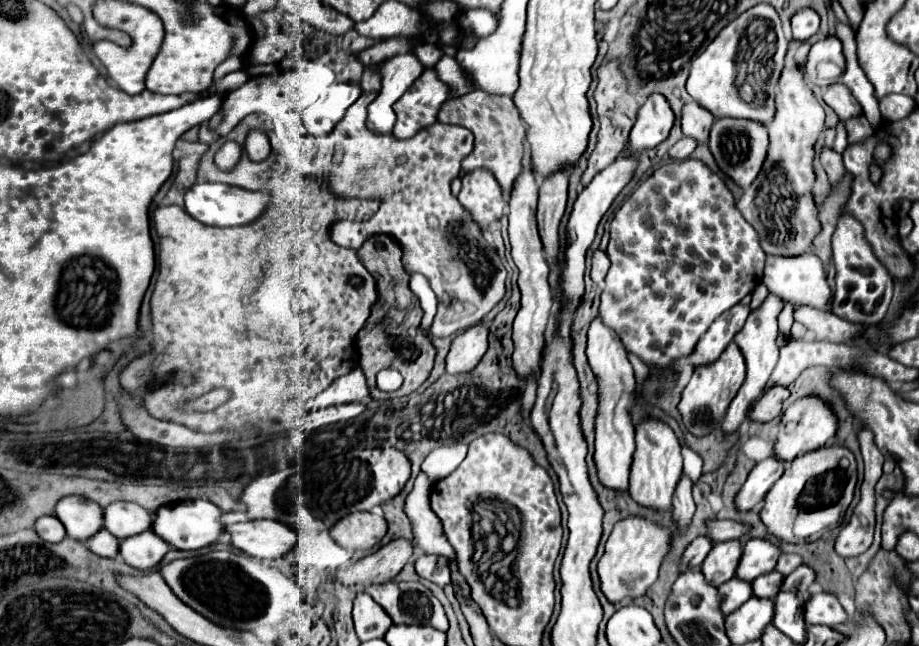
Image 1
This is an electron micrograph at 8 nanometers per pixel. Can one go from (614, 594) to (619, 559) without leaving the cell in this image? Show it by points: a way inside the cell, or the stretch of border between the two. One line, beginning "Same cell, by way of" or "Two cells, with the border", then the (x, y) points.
Same cell, by way of (613, 577)

